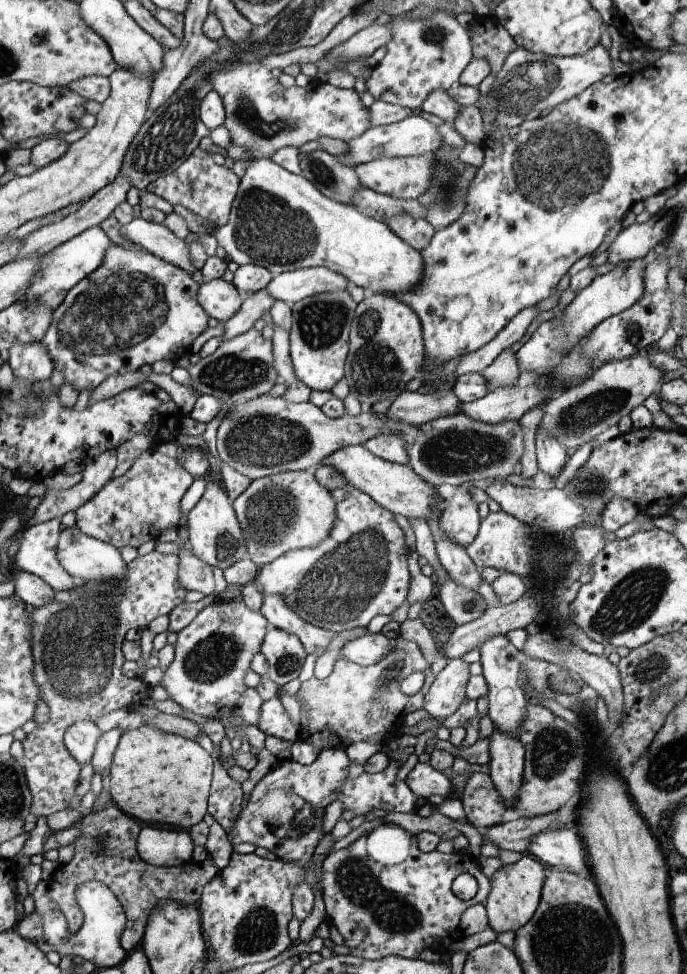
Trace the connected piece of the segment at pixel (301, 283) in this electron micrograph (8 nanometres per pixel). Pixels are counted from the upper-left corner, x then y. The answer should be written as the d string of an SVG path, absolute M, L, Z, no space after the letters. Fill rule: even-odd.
M304 267L272 277L266 290L276 300L287 302L292 306L296 301L310 295L350 287L349 280L339 272L334 272L326 267Z

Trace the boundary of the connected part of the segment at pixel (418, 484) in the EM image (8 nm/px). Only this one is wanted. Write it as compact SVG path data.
M350 445L338 449L320 465L335 468L348 483L367 494L374 502L383 506L392 514L402 514L408 519L428 519L435 508L437 492L410 464L398 464L374 456L364 445Z

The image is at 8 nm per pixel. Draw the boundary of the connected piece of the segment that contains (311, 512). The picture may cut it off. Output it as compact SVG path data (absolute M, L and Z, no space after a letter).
M284 471L251 481L250 486L236 498L233 507L247 544L247 556L264 566L290 550L314 548L325 538L336 520L333 494L314 475L313 471Z

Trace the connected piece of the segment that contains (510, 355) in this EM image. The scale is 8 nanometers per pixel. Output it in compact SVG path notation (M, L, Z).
M514 348L506 349L500 356L484 370L483 375L489 382L489 392L494 389L516 385L521 373L514 353Z

